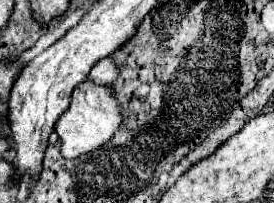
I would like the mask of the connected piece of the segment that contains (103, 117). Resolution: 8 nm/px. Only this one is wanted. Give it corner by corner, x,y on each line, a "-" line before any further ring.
91,80
81,82
71,94
71,106
55,124
55,132
61,142
61,156
77,158
91,150
97,150
115,134
121,122
123,122
123,114
121,114
119,104
115,102
115,96
111,96
111,90
101,84
97,86

